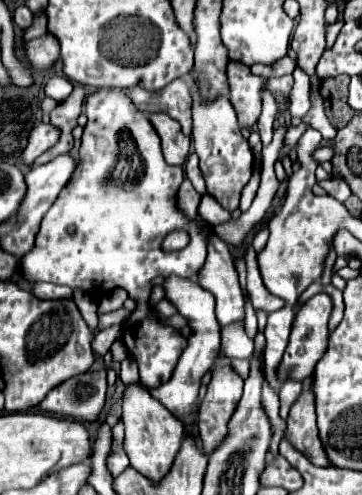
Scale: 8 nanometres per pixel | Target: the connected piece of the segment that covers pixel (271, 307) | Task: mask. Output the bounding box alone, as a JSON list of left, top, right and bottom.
[244,243,284,313]

